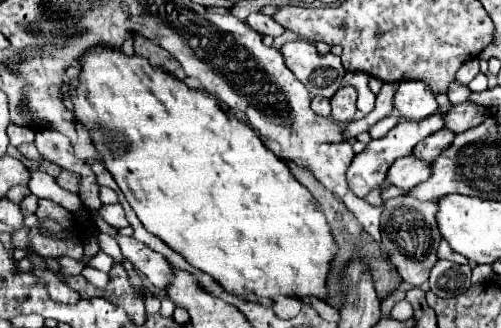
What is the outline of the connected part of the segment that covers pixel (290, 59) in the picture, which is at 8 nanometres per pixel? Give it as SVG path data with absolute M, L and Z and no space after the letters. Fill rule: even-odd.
M295 40L295 42L287 42L283 48L281 48L281 54L287 62L287 68L297 76L299 82L303 82L307 86L307 90L313 94L313 96L325 96L325 98L331 98L337 88L341 86L339 80L345 76L345 70L341 66L341 58L335 56L335 54L319 54L317 48L307 42L307 40ZM327 68L333 68L333 70L339 70L339 80L333 80L329 82L329 86L323 86L323 78L317 76L319 72L327 70Z

